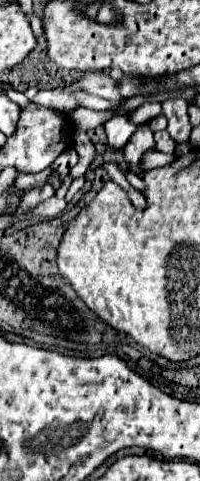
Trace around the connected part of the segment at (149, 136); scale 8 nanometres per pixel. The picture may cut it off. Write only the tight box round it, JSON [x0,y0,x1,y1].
[123,125,153,175]

